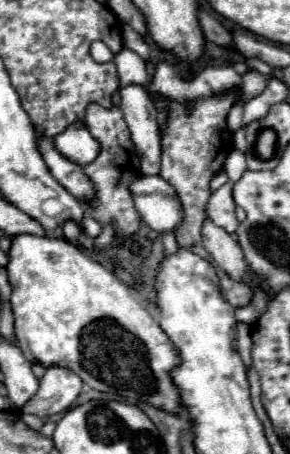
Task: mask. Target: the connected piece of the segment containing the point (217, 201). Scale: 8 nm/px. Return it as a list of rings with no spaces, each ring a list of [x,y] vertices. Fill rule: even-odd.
[[[226,183],[210,195],[206,215],[214,225],[226,229],[228,233],[234,233],[238,229],[238,219],[234,215],[234,209],[236,205],[232,199],[232,183]]]

